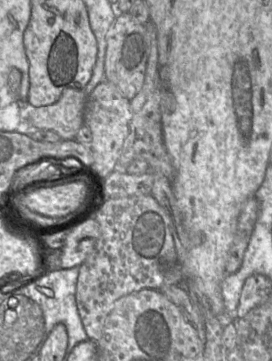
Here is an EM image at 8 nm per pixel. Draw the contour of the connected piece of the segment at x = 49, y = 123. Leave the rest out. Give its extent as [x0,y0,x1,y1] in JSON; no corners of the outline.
[29,88,86,140]

